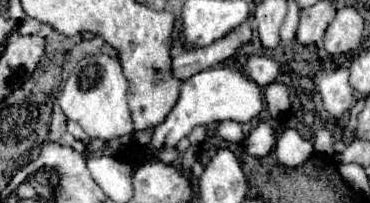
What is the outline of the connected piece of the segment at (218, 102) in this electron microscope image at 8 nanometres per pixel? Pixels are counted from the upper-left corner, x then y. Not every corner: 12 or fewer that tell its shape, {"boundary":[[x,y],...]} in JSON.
{"boundary":[[237,67],[201,71],[181,85],[147,147],[175,147],[197,125],[251,123],[261,87]]}

